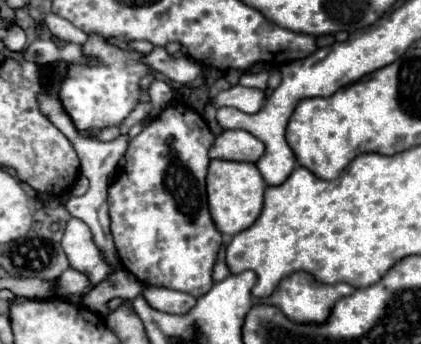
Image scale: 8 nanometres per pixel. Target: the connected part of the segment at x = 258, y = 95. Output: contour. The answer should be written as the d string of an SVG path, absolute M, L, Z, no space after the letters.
M241 84L237 86L231 86L229 90L223 90L219 92L215 98L213 98L213 104L217 108L221 106L231 106L231 108L237 108L245 114L255 114L263 108L265 104L265 90L259 90L259 88L245 88Z

